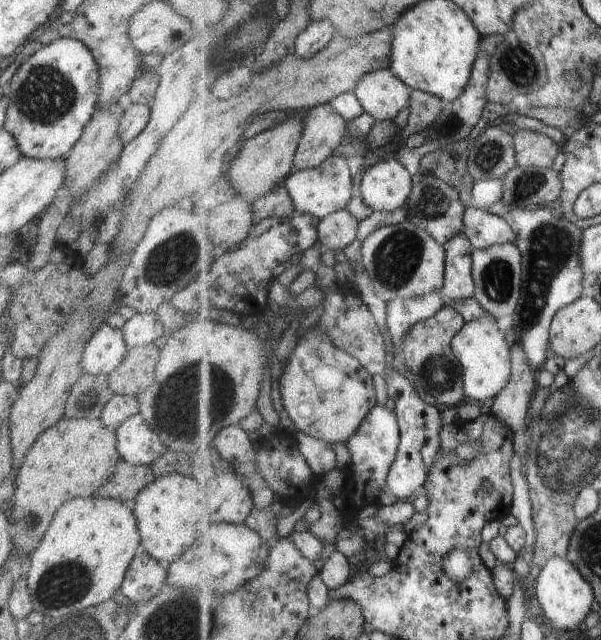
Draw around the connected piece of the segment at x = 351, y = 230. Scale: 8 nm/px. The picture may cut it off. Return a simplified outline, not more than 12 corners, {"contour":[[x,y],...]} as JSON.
{"contour":[[348,210],[321,220],[320,242],[343,254],[360,222]]}

